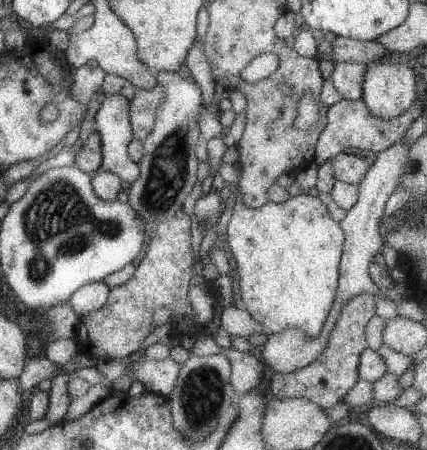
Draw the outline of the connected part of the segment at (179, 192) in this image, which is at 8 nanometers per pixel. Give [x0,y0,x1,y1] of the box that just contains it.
[125,71,201,224]

